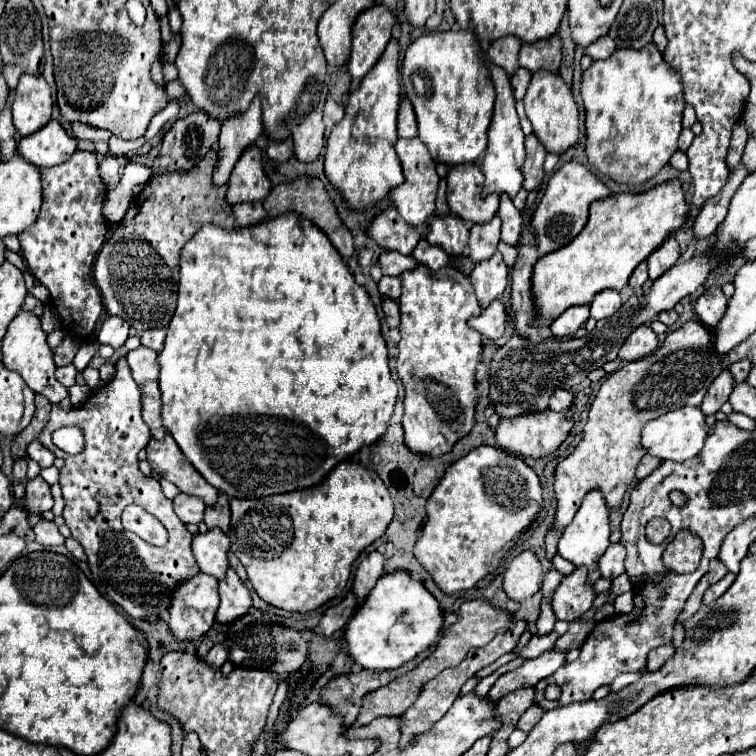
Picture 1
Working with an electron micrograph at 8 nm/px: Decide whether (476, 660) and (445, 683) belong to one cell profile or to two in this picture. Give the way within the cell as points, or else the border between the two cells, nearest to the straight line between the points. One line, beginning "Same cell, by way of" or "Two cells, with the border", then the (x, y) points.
Same cell, by way of (468, 672)

